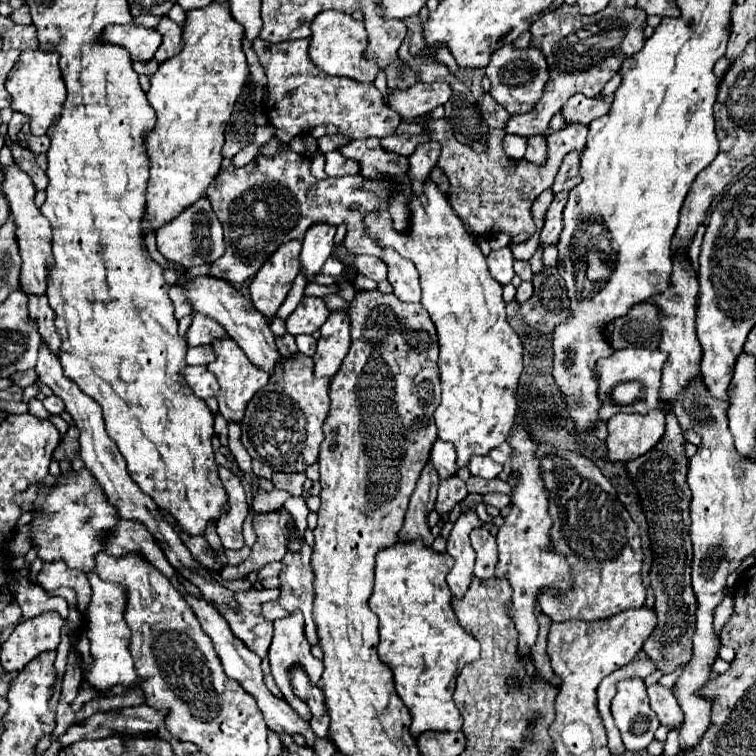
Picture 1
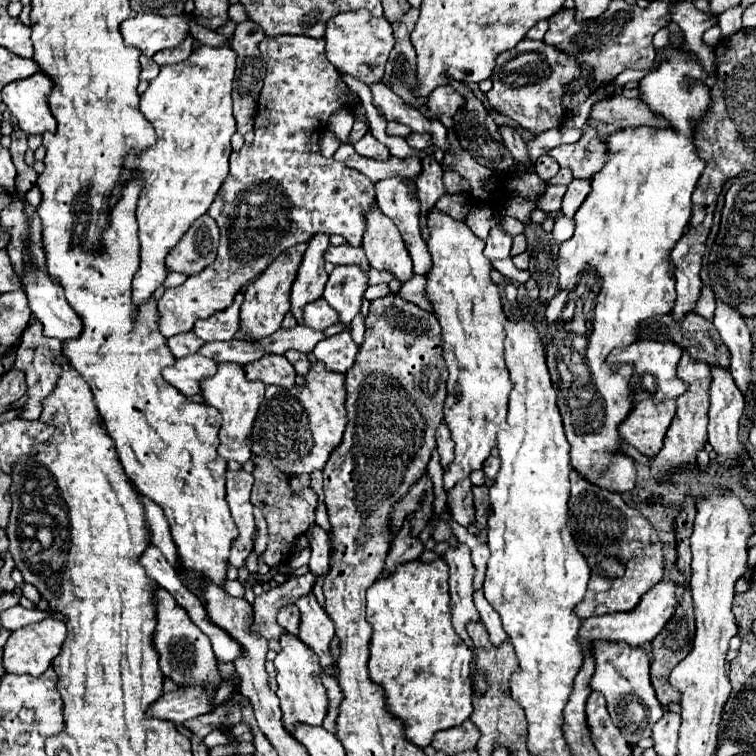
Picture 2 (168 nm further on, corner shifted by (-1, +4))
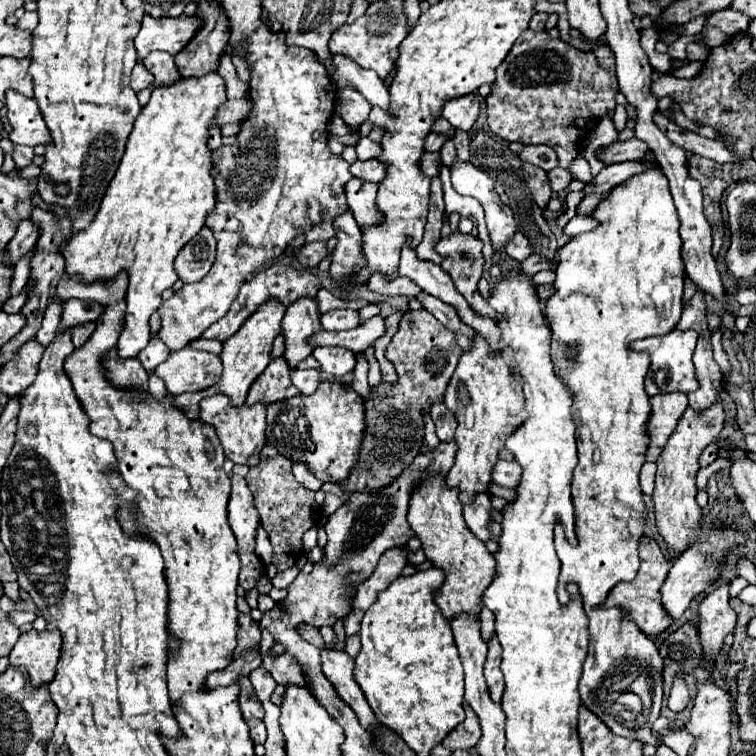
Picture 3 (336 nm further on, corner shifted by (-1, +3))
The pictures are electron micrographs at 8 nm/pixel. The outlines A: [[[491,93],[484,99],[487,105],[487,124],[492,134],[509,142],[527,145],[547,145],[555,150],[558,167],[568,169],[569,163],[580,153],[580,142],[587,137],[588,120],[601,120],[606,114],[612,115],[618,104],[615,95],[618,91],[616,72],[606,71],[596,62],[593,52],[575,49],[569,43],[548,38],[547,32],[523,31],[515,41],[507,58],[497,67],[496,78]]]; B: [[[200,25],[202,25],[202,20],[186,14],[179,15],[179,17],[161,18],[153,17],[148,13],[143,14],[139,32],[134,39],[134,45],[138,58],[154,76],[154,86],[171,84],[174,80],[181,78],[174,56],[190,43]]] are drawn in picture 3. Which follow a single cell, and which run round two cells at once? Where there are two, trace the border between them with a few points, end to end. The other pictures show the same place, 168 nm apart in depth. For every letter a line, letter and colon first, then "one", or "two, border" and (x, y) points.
A: one
B: two, border (173, 56), (166, 50), (156, 50), (141, 59)

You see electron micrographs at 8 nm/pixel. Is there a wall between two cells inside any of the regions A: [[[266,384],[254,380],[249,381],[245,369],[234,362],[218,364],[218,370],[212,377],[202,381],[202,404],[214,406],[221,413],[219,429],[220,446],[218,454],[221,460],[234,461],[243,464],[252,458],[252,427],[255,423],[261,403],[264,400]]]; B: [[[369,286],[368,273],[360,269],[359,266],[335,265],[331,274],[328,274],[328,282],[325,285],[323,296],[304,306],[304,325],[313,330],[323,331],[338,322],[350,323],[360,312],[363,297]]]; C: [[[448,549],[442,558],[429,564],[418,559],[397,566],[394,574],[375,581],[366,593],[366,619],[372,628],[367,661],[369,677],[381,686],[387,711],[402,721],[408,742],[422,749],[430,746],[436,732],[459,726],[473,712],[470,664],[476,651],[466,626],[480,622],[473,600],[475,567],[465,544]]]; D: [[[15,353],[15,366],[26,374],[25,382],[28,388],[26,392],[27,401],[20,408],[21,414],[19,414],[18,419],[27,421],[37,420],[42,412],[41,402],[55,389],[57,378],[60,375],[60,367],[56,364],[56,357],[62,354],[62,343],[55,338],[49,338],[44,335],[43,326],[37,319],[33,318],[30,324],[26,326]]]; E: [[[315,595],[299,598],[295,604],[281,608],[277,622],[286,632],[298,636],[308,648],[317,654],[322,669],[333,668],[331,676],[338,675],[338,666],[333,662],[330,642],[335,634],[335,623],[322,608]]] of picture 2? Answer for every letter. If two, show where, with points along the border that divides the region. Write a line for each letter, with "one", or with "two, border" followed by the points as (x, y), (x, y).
A: one
B: two, border (322, 296), (338, 314), (340, 321)
C: two, border (442, 557), (448, 566), (448, 605), (452, 627), (471, 650), (473, 656)
D: one
E: two, border (294, 604), (299, 610), (298, 635)

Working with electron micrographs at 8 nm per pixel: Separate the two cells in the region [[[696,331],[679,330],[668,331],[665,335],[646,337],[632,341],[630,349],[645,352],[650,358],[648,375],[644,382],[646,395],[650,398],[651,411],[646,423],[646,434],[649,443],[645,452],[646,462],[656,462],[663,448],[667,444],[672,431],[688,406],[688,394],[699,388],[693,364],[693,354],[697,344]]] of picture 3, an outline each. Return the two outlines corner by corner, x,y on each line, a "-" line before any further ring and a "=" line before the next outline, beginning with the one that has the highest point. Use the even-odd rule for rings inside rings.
675,328
672,331
668,331
665,335
632,341
630,344
631,350
645,352
650,358
649,371
644,382
646,395
649,398
659,394
674,392
691,394
692,391
696,391
699,388
692,360
697,339
696,331
=
674,392
650,398
651,411
646,423
649,443
645,452
646,462
656,462
667,444
672,431
688,406
688,394

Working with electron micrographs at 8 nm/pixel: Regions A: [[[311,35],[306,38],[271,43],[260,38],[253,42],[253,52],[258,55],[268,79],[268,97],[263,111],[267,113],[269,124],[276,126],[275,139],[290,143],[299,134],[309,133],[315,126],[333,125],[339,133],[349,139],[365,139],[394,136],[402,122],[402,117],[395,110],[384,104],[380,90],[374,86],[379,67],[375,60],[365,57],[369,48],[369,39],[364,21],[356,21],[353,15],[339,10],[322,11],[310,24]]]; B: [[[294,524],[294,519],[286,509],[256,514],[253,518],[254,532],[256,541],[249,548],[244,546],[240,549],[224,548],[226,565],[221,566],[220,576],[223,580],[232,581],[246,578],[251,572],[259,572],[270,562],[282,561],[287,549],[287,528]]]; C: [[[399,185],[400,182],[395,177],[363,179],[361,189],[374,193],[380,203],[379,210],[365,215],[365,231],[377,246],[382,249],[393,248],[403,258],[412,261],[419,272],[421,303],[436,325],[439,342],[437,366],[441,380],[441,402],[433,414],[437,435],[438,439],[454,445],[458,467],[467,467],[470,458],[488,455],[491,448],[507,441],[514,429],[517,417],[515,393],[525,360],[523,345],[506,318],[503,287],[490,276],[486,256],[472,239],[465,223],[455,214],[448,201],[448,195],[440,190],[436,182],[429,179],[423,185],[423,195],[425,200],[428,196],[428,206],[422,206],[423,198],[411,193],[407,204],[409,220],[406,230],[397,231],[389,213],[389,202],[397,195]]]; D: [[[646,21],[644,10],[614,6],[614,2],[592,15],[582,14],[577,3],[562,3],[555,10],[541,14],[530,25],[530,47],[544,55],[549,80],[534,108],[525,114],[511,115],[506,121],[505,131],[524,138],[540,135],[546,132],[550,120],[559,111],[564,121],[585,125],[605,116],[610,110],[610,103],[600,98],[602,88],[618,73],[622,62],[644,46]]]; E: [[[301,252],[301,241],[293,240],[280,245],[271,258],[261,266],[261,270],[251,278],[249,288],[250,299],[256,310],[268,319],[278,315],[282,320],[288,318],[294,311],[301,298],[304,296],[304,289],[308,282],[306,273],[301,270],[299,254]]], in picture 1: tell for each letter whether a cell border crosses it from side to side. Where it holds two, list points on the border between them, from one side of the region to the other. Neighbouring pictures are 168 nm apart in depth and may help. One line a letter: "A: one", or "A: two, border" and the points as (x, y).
A: two, border (309, 36), (308, 57), (317, 69), (329, 75), (351, 77), (364, 83), (372, 83)
B: two, border (251, 548), (248, 555), (242, 561), (237, 564), (227, 564)
C: one
D: two, border (599, 96), (589, 97), (584, 93), (576, 92), (558, 110)
E: two, border (300, 268), (287, 291), (286, 297), (275, 312), (276, 314)

